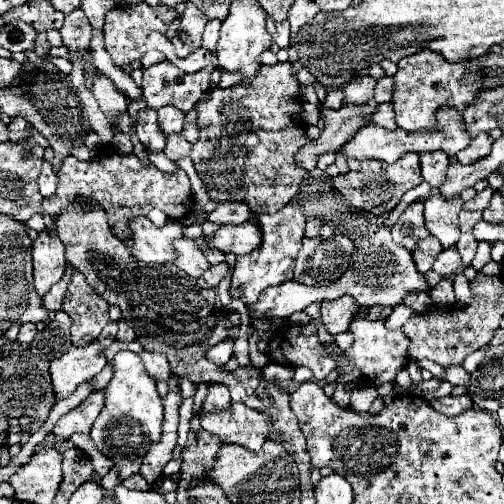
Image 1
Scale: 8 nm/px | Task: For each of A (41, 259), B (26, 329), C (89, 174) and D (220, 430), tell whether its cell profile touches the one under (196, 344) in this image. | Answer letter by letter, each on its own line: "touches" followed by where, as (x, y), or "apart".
A: touches (64, 247)
B: apart
C: touches (107, 219)
D: touches (238, 402)

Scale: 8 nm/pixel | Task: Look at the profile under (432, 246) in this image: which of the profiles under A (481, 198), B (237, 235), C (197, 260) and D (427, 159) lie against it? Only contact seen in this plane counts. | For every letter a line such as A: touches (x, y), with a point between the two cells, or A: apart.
A: apart
B: apart
C: apart
D: apart

